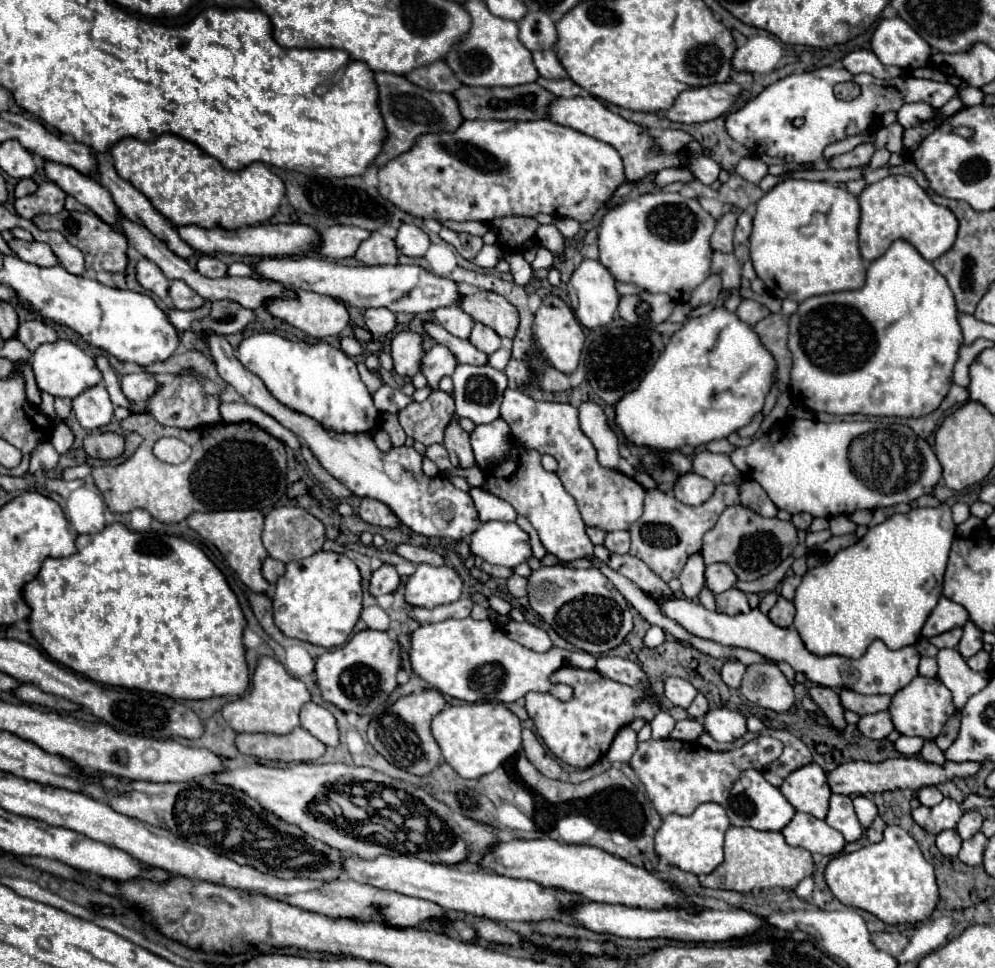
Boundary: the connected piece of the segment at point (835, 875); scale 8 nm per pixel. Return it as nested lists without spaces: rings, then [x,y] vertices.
[[[887,826],[883,832],[883,840],[877,844],[867,844],[867,846],[851,852],[851,854],[835,856],[825,868],[825,882],[839,902],[867,910],[885,924],[921,922],[921,920],[931,916],[931,912],[937,904],[937,898],[939,898],[933,866],[923,858],[917,842],[899,826]]]

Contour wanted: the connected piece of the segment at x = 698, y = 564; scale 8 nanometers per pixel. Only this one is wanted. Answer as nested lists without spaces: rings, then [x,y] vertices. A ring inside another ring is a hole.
[[[693,554],[683,572],[679,574],[679,582],[681,582],[681,592],[687,596],[687,598],[695,598],[701,588],[705,586],[705,578],[703,578],[703,572],[705,572],[705,564],[703,564],[703,556],[701,554]]]

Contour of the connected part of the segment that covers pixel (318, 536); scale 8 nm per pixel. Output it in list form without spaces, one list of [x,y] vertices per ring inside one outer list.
[[[283,506],[283,508],[275,508],[265,516],[265,528],[263,528],[263,546],[267,550],[267,554],[275,560],[281,562],[293,562],[293,560],[301,560],[307,558],[315,552],[321,550],[325,542],[325,528],[323,524],[313,518],[309,512],[295,508],[295,506]]]

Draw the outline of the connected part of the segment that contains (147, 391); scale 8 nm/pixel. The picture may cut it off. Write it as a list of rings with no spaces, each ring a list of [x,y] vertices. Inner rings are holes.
[[[139,372],[139,374],[125,374],[121,376],[121,390],[131,402],[145,402],[155,390],[157,382],[153,374],[149,372]]]

